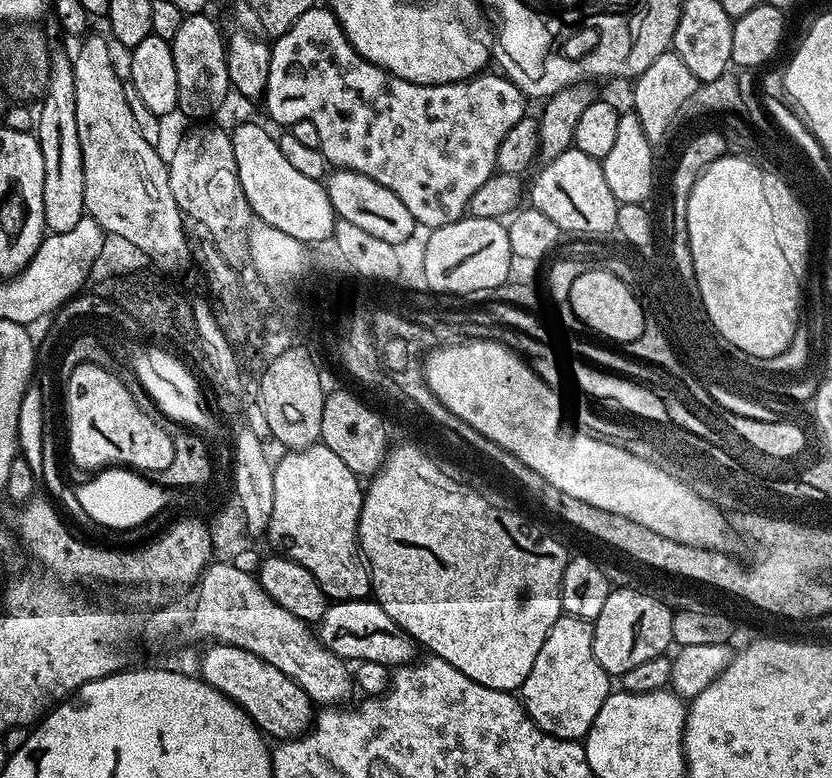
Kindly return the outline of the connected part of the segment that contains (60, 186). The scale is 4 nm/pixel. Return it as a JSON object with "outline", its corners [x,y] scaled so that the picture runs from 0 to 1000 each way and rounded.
{"outline":[[[67,57],[59,58],[59,105],[52,122],[41,172],[52,198],[52,283],[59,299],[79,299],[102,279],[102,219],[90,145],[89,93],[85,68]]]}

